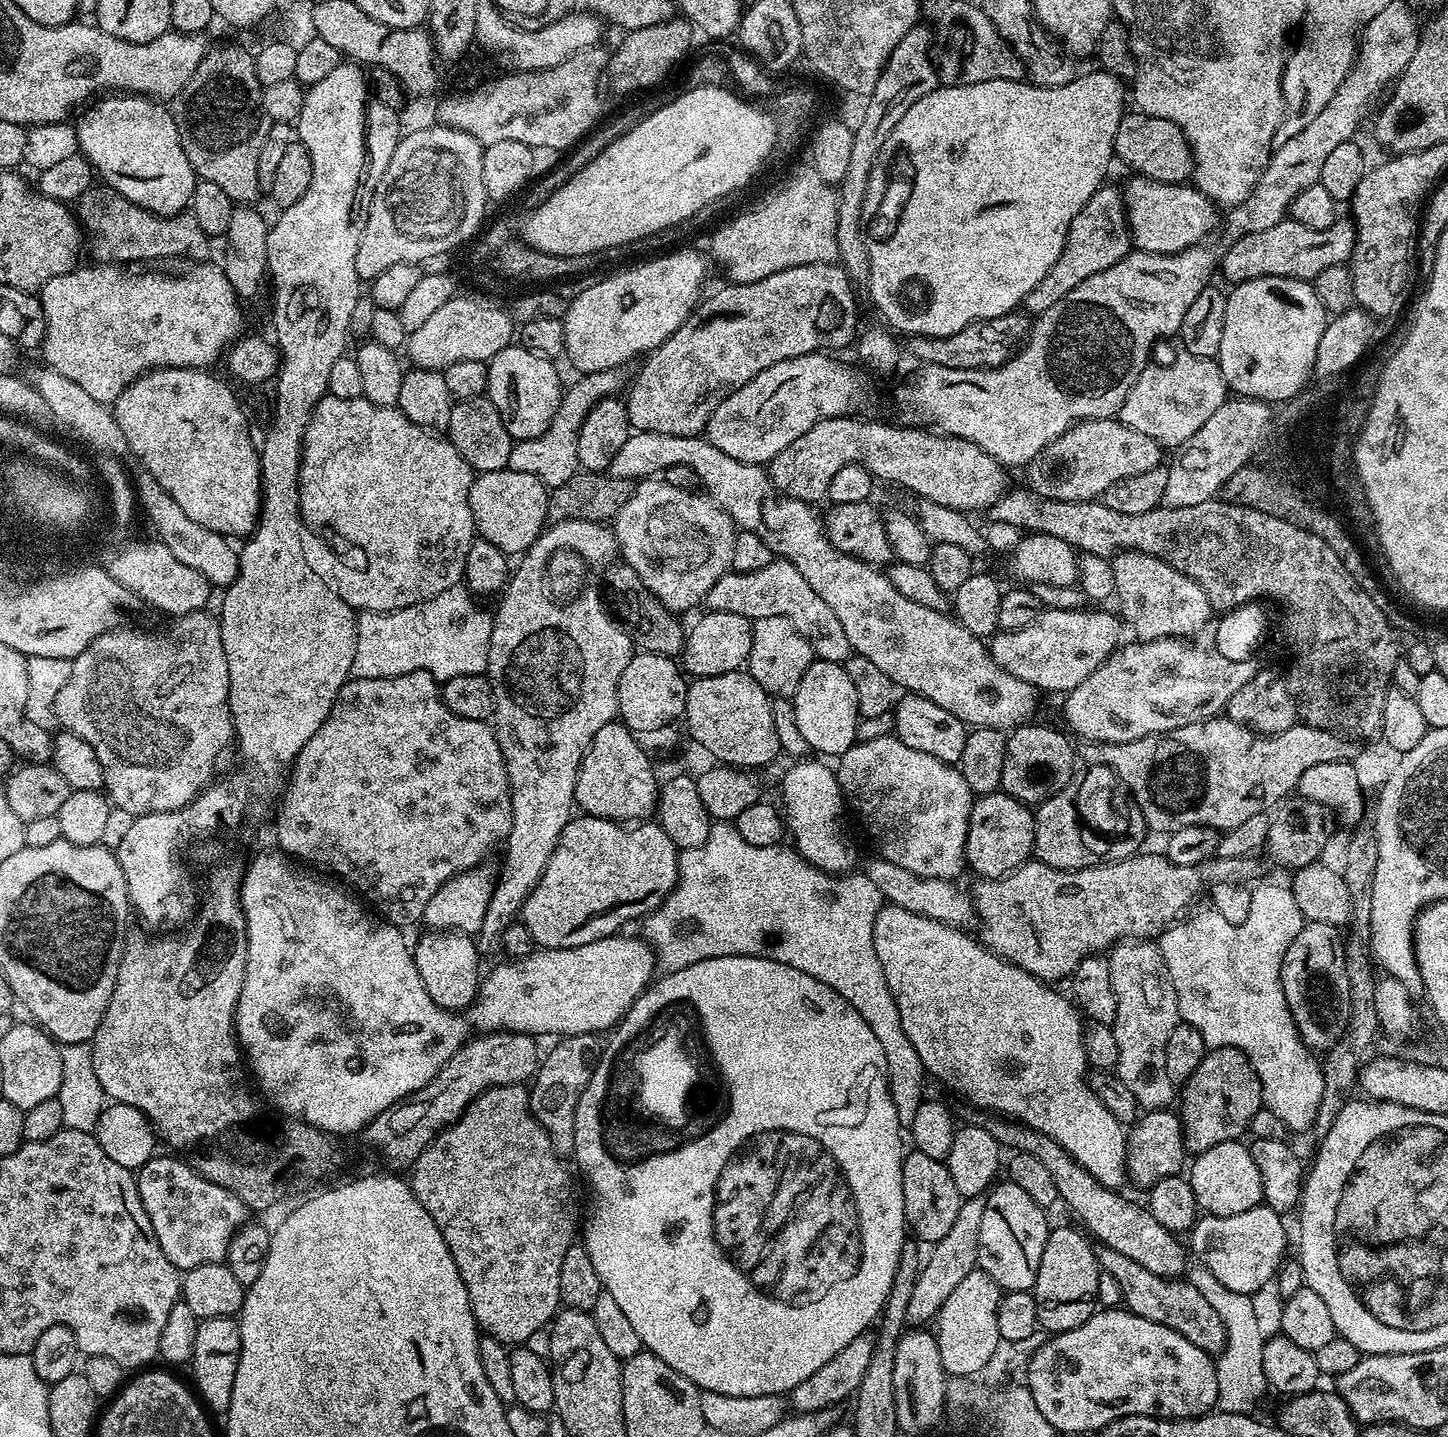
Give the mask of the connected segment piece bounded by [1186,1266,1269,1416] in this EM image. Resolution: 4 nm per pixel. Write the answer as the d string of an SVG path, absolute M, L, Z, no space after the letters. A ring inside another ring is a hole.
M1194 1268L1187 1273L1188 1283L1194 1286L1194 1290L1198 1290L1198 1294L1202 1294L1202 1298L1206 1298L1206 1302L1210 1302L1210 1306L1214 1306L1214 1311L1217 1312L1218 1318L1222 1318L1222 1326L1226 1330L1224 1348L1218 1353L1218 1359L1215 1361L1218 1378L1216 1408L1226 1414L1239 1416L1255 1413L1256 1403L1263 1398L1264 1392L1269 1391L1269 1387L1266 1374L1262 1370L1262 1350L1266 1337L1258 1330L1252 1296L1246 1292L1230 1290L1230 1286L1218 1282L1218 1278L1214 1278L1208 1268Z

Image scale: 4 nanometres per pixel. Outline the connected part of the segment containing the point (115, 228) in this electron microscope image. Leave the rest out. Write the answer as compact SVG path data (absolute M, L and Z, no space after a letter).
M107 186L93 187L80 197L78 216L83 227L87 231L89 228L94 238L92 252L97 256L95 259L117 266L131 265L131 260L168 260L171 256L200 258L209 244L204 231L190 214L159 216Z

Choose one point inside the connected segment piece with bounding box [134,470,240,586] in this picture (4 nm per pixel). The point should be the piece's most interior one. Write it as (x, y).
(209, 554)

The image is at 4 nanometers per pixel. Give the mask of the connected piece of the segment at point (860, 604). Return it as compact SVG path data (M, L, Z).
M633 431L626 442L622 442L622 450L614 454L612 465L606 472L618 479L639 482L645 478L659 477L670 467L682 466L693 471L702 486L704 483L703 491L732 519L737 529L760 535L768 544L773 557L789 560L794 565L798 574L810 582L810 590L814 590L814 594L818 594L818 598L822 598L826 606L834 610L838 622L842 622L842 630L846 630L846 638L850 638L853 653L870 658L870 662L874 662L874 666L878 666L878 670L882 670L882 674L886 674L901 689L930 698L930 702L938 702L942 710L950 710L950 714L972 728L1012 730L1031 717L1028 715L1036 708L1038 692L1029 681L1014 678L1014 674L1000 667L985 641L970 634L970 630L962 627L948 612L930 610L930 606L910 602L906 594L898 594L898 590L879 567L839 552L824 535L821 517L816 517L817 509L804 500L782 496L761 465L738 462L730 458L730 454L722 454L722 450L718 450L718 446L714 446L703 435L675 436Z

